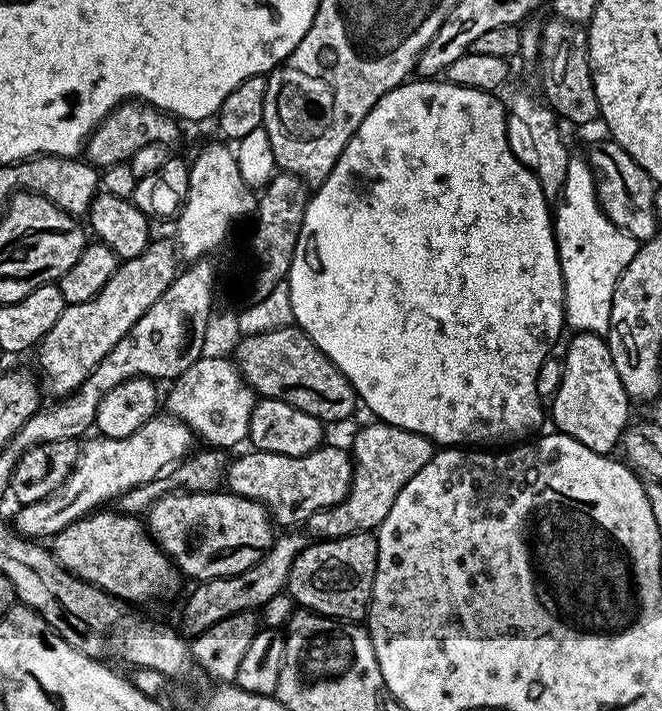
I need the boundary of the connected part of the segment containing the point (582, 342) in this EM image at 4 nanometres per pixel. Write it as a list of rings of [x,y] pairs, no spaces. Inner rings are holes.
[[[577,332],[571,338],[573,340],[562,355],[560,385],[550,400],[550,420],[556,423],[555,431],[582,442],[582,446],[595,452],[615,453],[624,429],[630,424],[630,398],[622,386],[622,378],[618,378],[618,370],[614,370],[607,339],[593,332]]]

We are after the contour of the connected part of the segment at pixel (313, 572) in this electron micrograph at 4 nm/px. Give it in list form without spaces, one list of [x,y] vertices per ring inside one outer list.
[[[371,532],[346,538],[320,540],[303,548],[290,566],[286,591],[301,609],[331,616],[333,620],[360,622],[367,617],[378,566],[378,542]]]

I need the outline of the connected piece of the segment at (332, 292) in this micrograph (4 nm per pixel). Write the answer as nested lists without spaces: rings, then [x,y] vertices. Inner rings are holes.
[[[412,78],[407,82],[398,85],[394,90],[390,90],[377,102],[362,118],[358,130],[350,138],[350,142],[342,150],[334,170],[324,179],[311,193],[308,201],[308,209],[302,222],[302,230],[298,234],[298,246],[294,250],[292,265],[288,271],[289,296],[293,304],[293,318],[301,332],[305,332],[308,337],[317,344],[321,350],[346,374],[346,378],[352,383],[352,388],[356,391],[357,397],[373,412],[377,421],[393,424],[407,432],[422,434],[436,446],[512,446],[517,442],[524,442],[537,431],[543,420],[546,420],[546,412],[540,409],[542,405],[541,396],[535,390],[535,382],[538,379],[538,370],[545,359],[553,355],[552,347],[556,344],[556,339],[560,336],[560,331],[565,331],[564,322],[564,279],[560,269],[560,259],[556,253],[556,234],[554,231],[554,216],[550,211],[550,201],[542,194],[542,186],[538,178],[510,150],[508,141],[508,114],[504,110],[504,101],[499,95],[491,92],[484,92],[482,89],[467,88],[464,85],[449,83],[444,78]]]

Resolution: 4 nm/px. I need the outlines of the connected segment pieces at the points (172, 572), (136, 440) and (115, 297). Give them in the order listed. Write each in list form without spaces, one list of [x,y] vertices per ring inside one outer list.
[[[108,510],[93,511],[85,520],[76,520],[57,531],[50,544],[56,561],[79,580],[109,592],[118,600],[152,600],[155,596],[166,595],[176,584],[176,565],[161,552],[145,525],[136,521],[139,519],[104,511]]]
[[[160,414],[148,420],[138,430],[134,430],[134,434],[126,438],[97,435],[95,439],[83,441],[76,465],[72,467],[70,475],[64,479],[64,485],[56,491],[55,503],[60,503],[60,508],[64,512],[79,510],[80,484],[88,495],[89,509],[96,510],[107,505],[104,504],[107,500],[115,501],[126,490],[142,486],[167,473],[193,451],[194,433],[181,420],[168,414]]]
[[[153,239],[148,249],[138,258],[117,263],[110,282],[106,282],[106,286],[102,286],[102,290],[98,290],[94,298],[81,304],[65,306],[62,310],[62,318],[54,322],[54,326],[38,345],[40,368],[48,375],[48,388],[53,392],[53,397],[63,398],[68,393],[76,391],[78,386],[82,386],[82,382],[86,382],[86,378],[96,369],[98,362],[102,362],[102,358],[106,358],[106,354],[110,354],[110,350],[114,350],[114,346],[122,342],[130,326],[134,326],[134,322],[138,322],[138,318],[142,318],[142,314],[146,314],[146,310],[150,310],[150,306],[154,306],[154,302],[162,298],[162,294],[172,285],[178,274],[176,260],[178,261],[178,252],[171,239]]]

